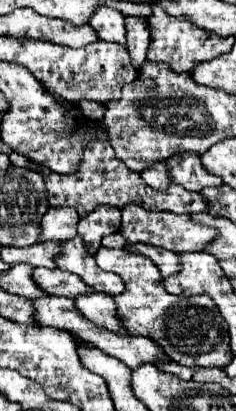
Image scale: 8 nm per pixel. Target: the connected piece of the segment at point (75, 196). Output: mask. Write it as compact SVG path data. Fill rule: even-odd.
M94 139L84 147L82 161L78 165L78 171L70 175L50 173L44 177L48 183L48 203L50 207L74 207L80 217L84 217L92 207L98 205L112 205L112 207L124 207L128 203L138 203L148 211L172 211L172 213L206 213L206 203L202 195L186 191L184 187L170 183L166 189L152 189L148 187L136 171L130 171L116 159L114 149L108 141Z

